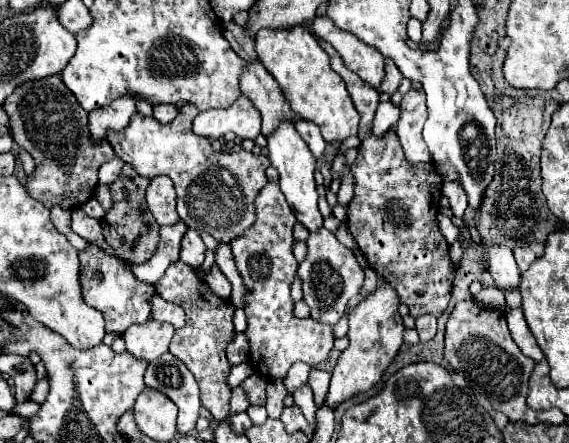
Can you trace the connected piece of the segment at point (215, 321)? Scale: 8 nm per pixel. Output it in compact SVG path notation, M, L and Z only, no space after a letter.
M176 261L168 273L154 285L156 293L170 301L180 305L186 311L186 325L178 329L170 341L170 353L178 357L194 375L194 379L200 385L200 399L202 405L212 413L216 421L224 421L228 417L228 401L230 401L230 385L228 385L228 375L230 375L230 363L226 359L226 347L234 339L234 311L236 307L228 301L222 301L216 297L202 279L198 279L196 269L190 265L184 265L182 261Z

